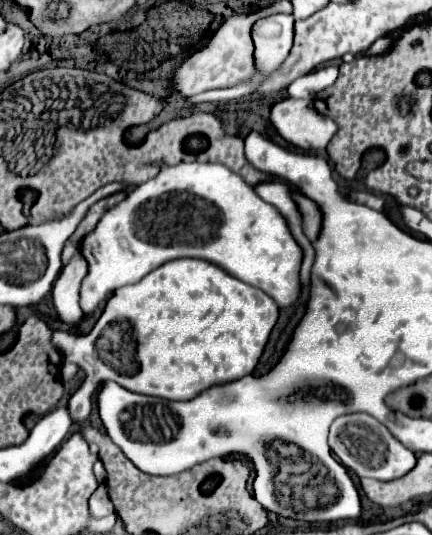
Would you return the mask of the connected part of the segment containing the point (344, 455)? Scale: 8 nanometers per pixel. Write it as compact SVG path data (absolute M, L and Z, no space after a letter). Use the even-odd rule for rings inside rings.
M368 413L338 417L330 427L330 449L346 469L354 471L358 477L372 477L378 481L398 479L416 465L416 455L394 439L394 435Z

